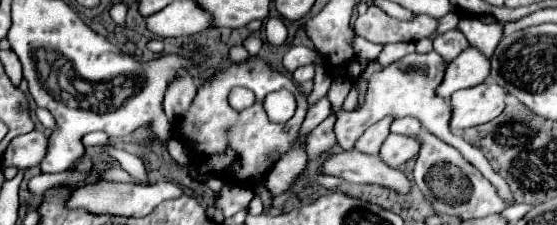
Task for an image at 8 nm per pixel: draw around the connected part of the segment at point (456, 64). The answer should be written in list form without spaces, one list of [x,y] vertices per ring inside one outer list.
[[[469,47],[447,65],[445,77],[435,93],[443,99],[449,99],[459,89],[483,83],[487,75],[489,75],[489,59],[481,55],[475,47]]]

